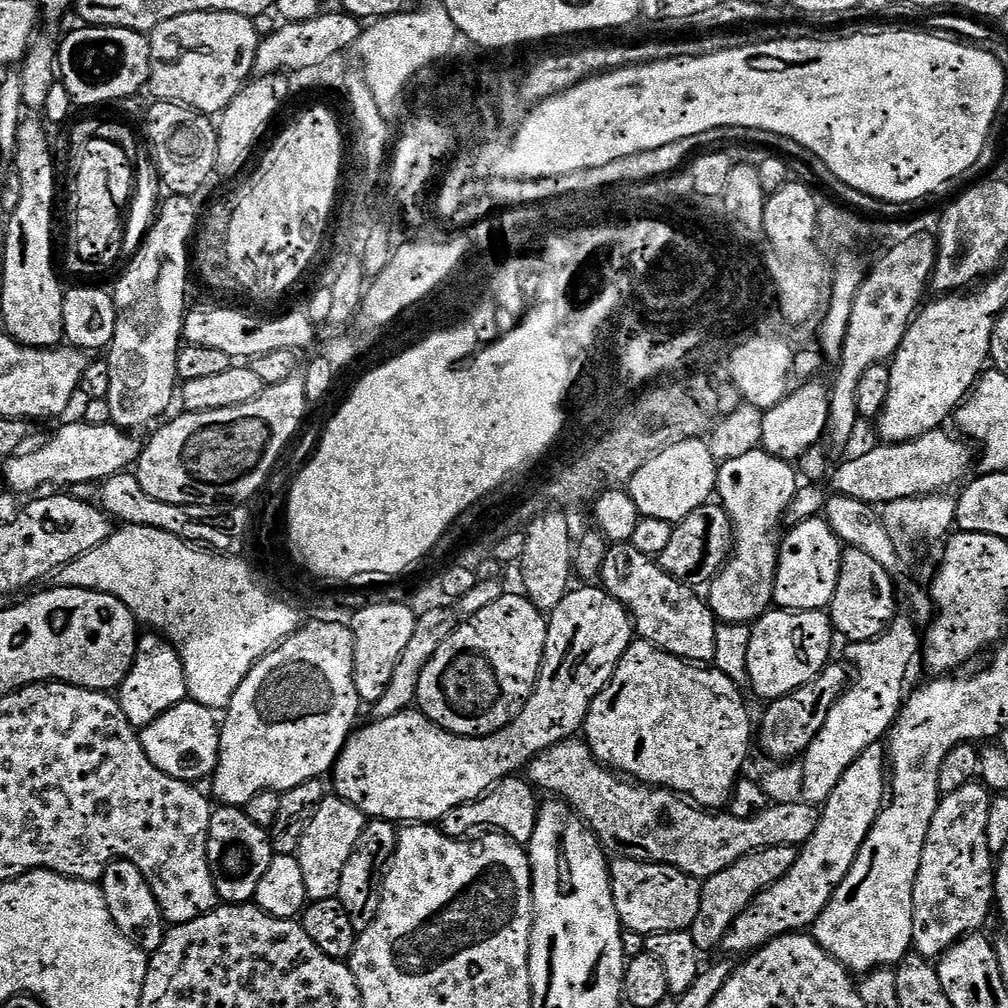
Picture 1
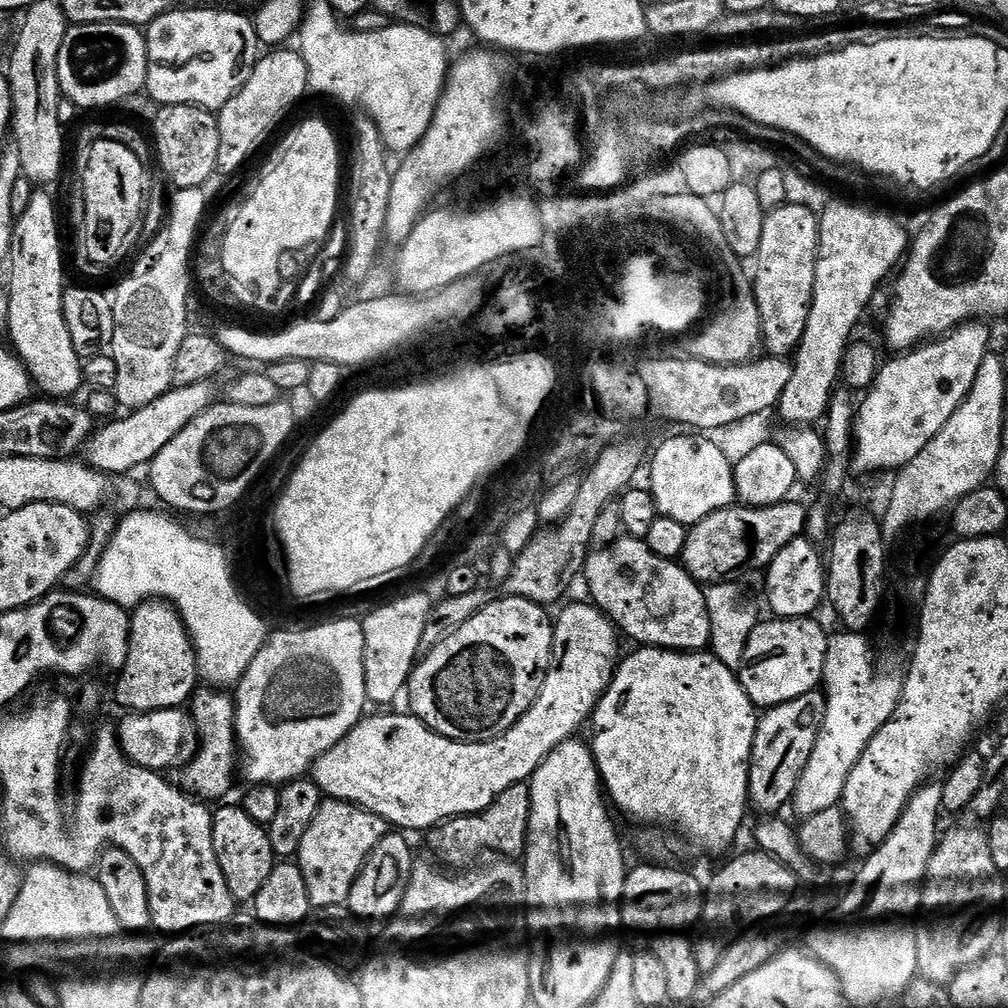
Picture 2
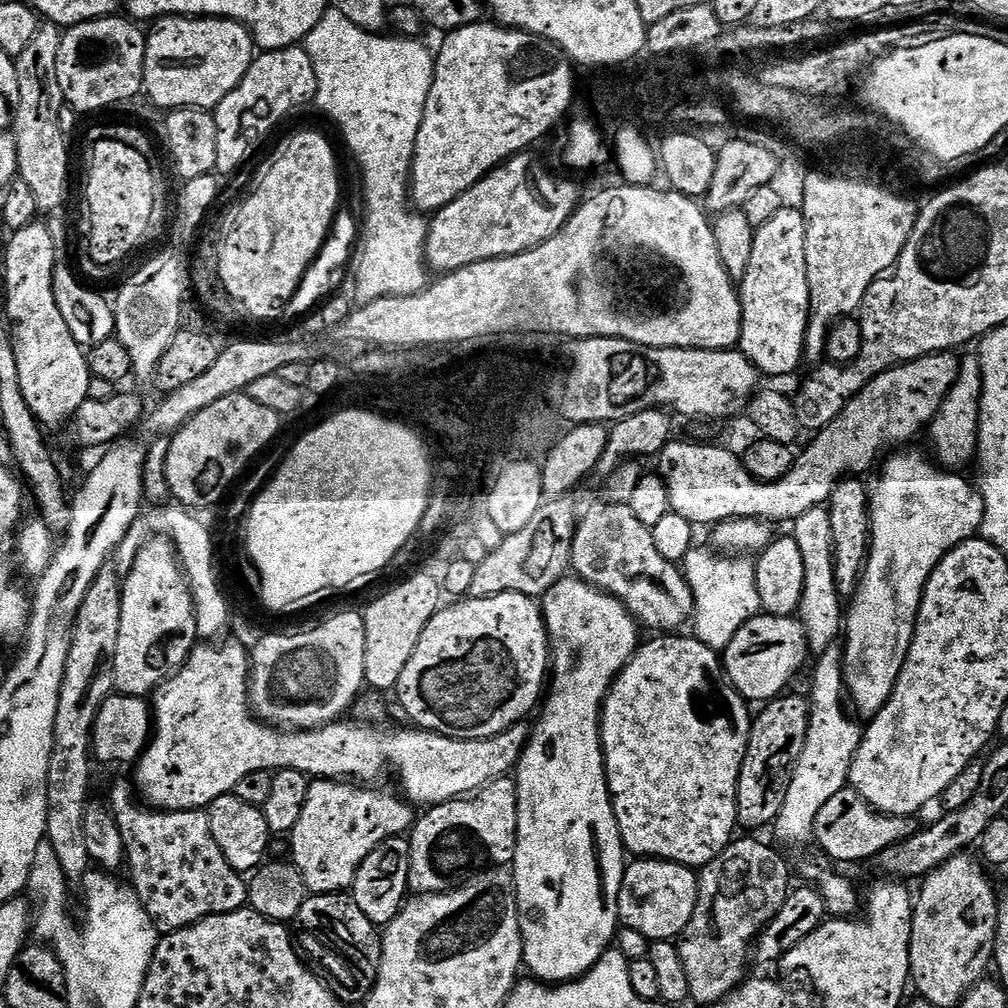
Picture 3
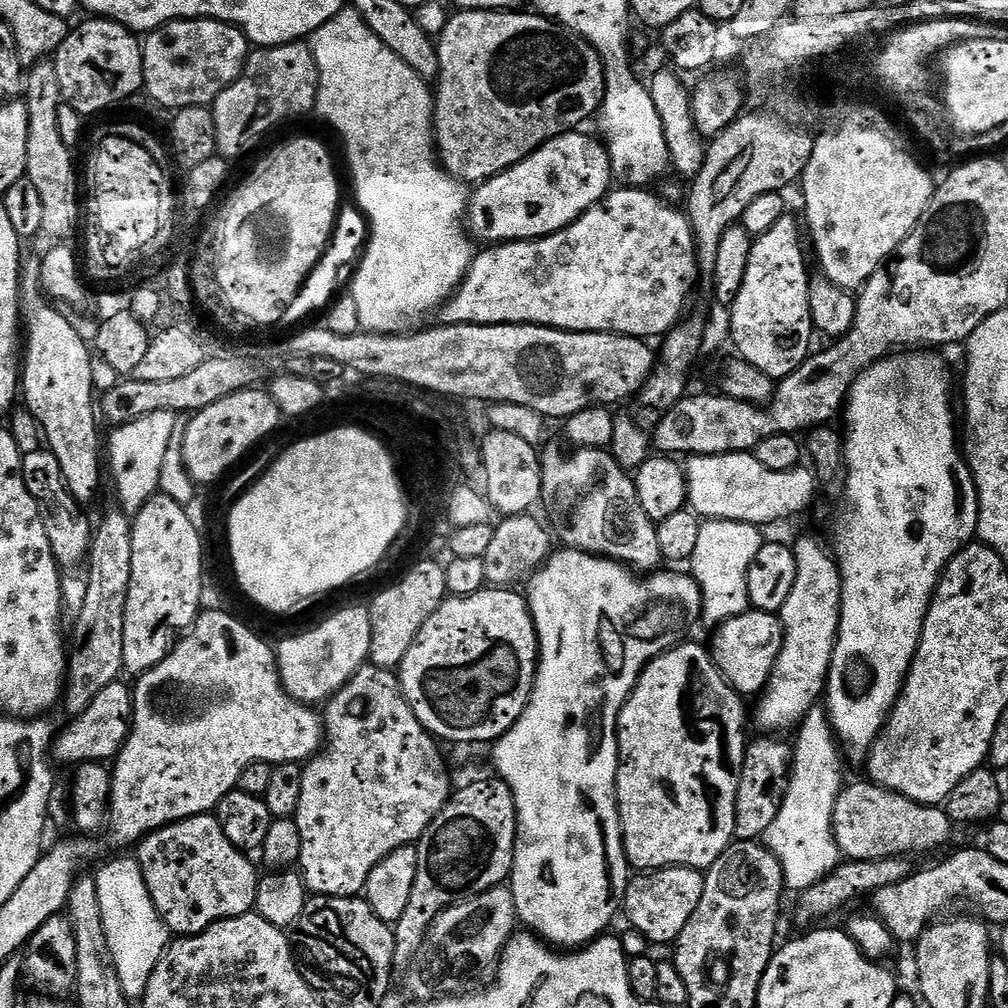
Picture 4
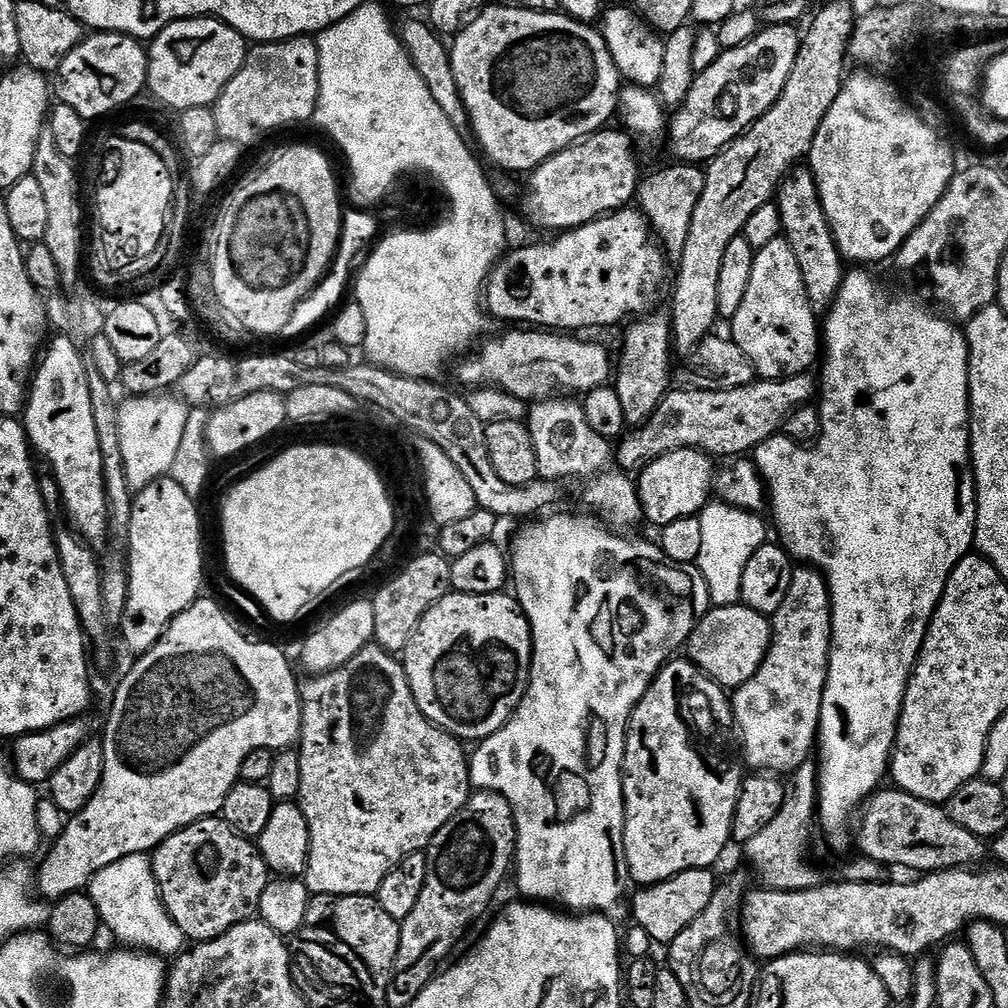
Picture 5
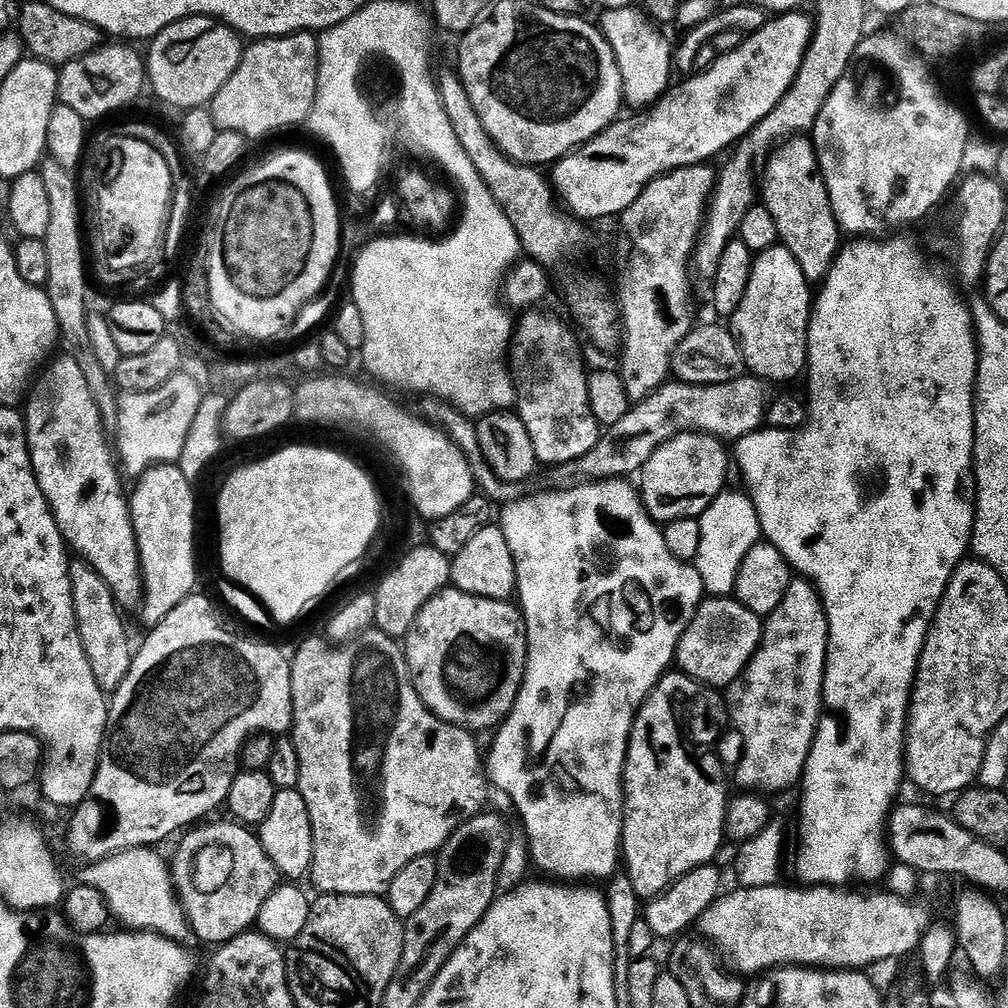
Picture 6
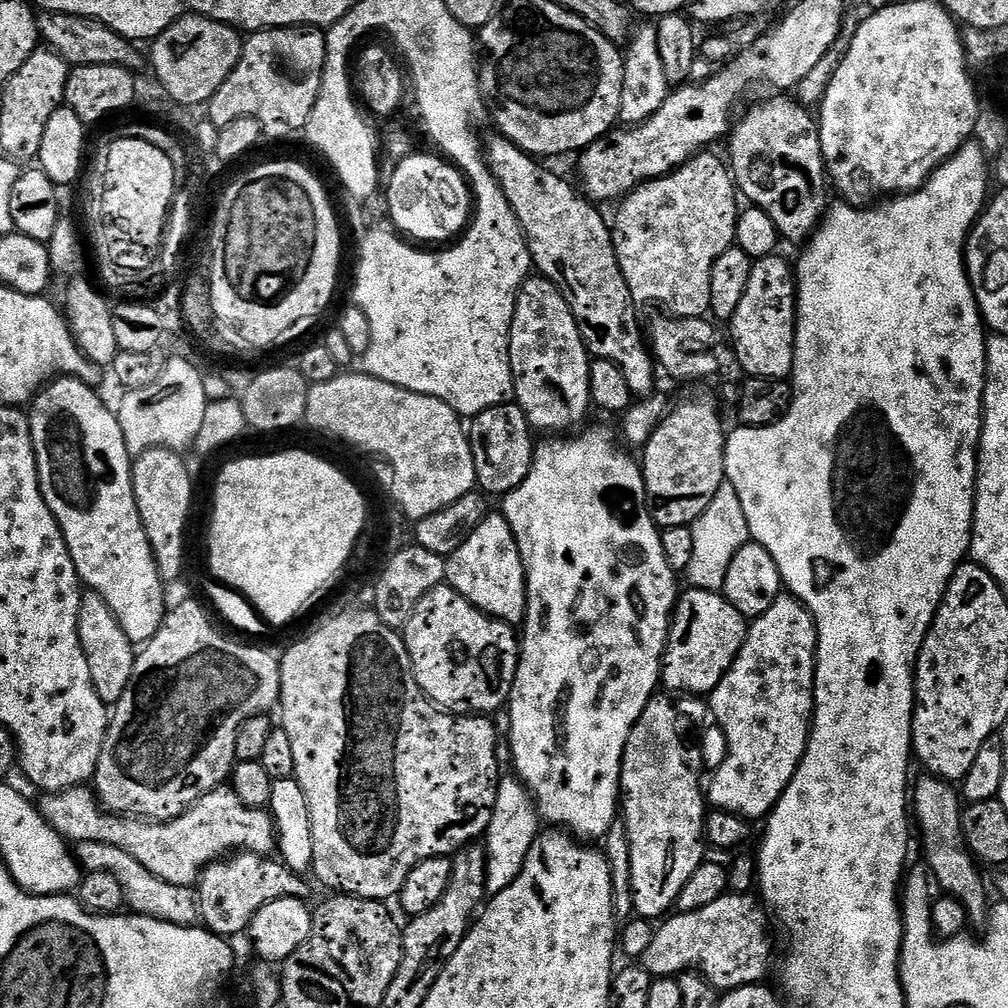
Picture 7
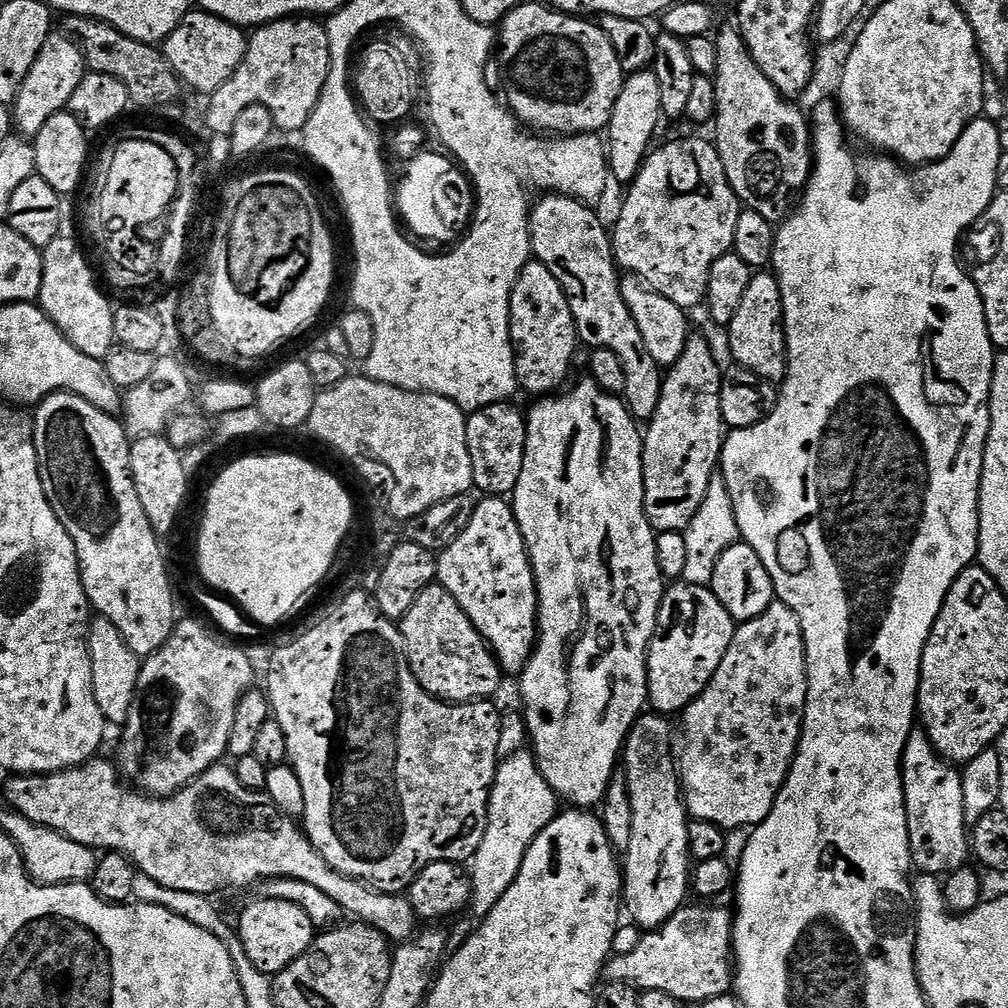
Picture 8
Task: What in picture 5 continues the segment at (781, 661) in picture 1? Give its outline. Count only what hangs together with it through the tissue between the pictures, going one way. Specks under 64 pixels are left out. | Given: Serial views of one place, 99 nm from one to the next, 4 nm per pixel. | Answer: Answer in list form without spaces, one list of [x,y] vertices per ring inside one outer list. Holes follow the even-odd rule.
[[[743,602],[730,606],[709,607],[708,613],[694,626],[686,645],[687,659],[725,690],[740,688],[754,674],[772,645],[772,621],[760,612],[750,610]]]

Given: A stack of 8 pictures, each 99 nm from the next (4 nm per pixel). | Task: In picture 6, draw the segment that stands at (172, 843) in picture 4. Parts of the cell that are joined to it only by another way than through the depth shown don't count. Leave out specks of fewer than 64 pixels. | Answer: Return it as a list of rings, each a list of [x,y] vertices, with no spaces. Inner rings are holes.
[[[227,823],[193,827],[183,837],[176,861],[170,864],[191,935],[211,946],[225,944],[249,931],[259,921],[266,898],[282,883],[281,872],[267,856],[259,835],[251,827]]]

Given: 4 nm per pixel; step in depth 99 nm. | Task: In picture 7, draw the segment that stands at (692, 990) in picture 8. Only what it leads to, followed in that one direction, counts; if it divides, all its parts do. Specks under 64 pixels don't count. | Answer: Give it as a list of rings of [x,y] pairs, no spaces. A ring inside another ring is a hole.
[[[743,892],[722,895],[702,910],[677,911],[655,929],[653,941],[642,957],[642,967],[654,978],[676,978],[695,970],[717,990],[759,984],[772,964],[769,917],[766,912],[764,917],[763,911],[755,895]]]

